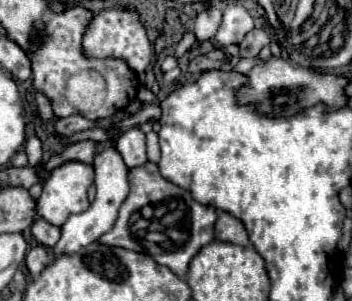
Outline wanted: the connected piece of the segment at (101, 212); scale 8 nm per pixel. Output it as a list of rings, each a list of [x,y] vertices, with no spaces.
[[[108,147],[94,157],[94,169],[96,169],[96,183],[94,183],[96,185],[96,199],[92,201],[92,205],[84,213],[70,215],[66,219],[66,223],[62,225],[62,237],[52,247],[56,257],[60,257],[64,253],[76,253],[80,247],[86,247],[86,245],[94,243],[100,235],[110,231],[116,223],[118,207],[124,203],[126,195],[130,193],[128,179],[126,179],[128,167],[126,167],[126,163],[122,163],[122,155],[118,155],[118,151],[114,147]]]

